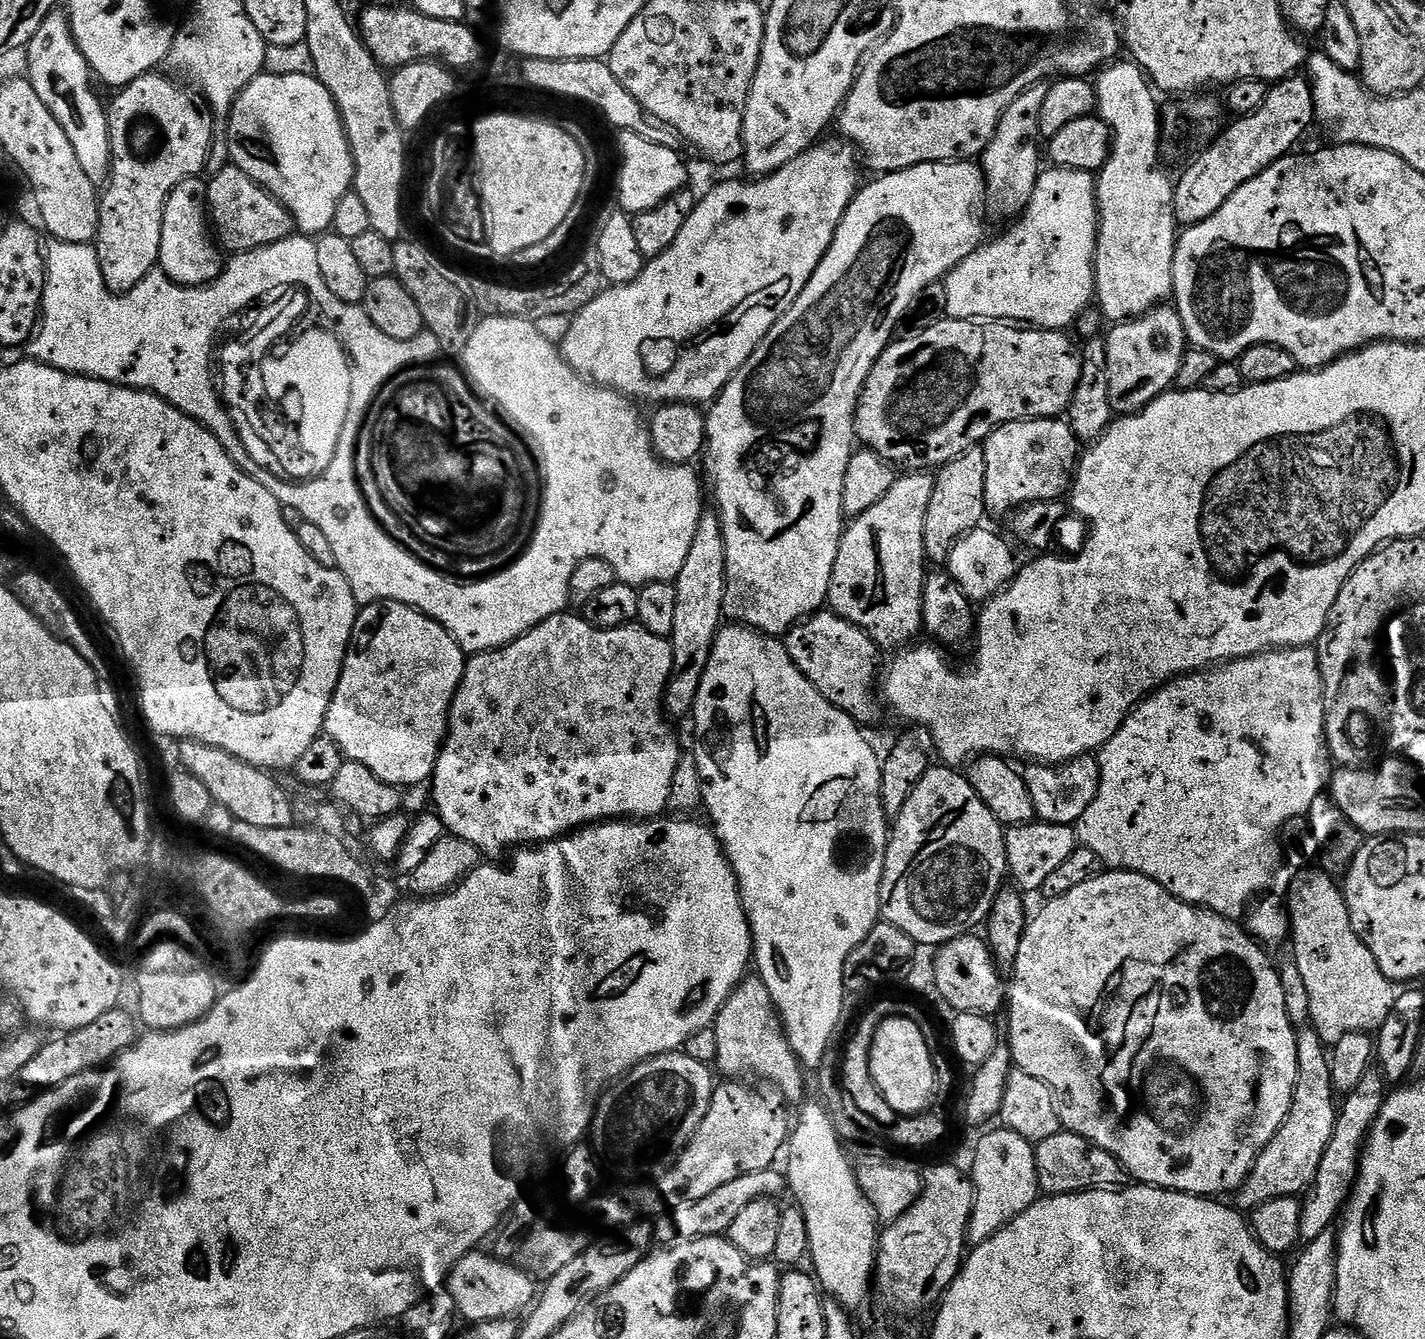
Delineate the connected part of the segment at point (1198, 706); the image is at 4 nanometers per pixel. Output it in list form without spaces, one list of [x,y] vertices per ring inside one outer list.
[[[1315,647],[1281,648],[1229,660],[1219,666],[1175,677],[1144,697],[1124,719],[1124,725],[1099,749],[1100,785],[1098,794],[1086,814],[1074,825],[1079,847],[1094,850],[1101,865],[1112,870],[1137,872],[1162,886],[1171,896],[1198,908],[1209,908],[1228,920],[1239,921],[1257,894],[1284,894],[1293,873],[1280,852],[1280,828],[1290,818],[1307,816],[1314,798],[1325,795],[1334,771],[1328,755],[1328,739],[1324,729],[1324,684]]]

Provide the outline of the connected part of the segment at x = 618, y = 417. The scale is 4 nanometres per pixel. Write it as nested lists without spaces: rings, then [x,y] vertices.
[[[293,234],[287,236],[282,242],[274,242],[265,248],[255,248],[253,252],[242,252],[233,255],[223,265],[221,275],[211,284],[204,285],[204,287],[188,288],[173,284],[168,279],[167,274],[161,270],[153,270],[146,278],[142,278],[138,289],[139,296],[140,300],[132,300],[136,298],[121,298],[117,293],[110,291],[102,278],[98,254],[92,244],[67,244],[61,240],[49,239],[46,244],[46,275],[44,278],[42,319],[32,339],[26,345],[27,355],[31,359],[37,360],[40,364],[54,366],[63,372],[72,372],[75,376],[89,376],[95,380],[105,380],[111,384],[121,384],[127,388],[140,388],[143,392],[153,392],[154,395],[161,396],[166,402],[173,404],[178,410],[182,410],[182,414],[186,414],[190,418],[194,418],[202,426],[206,426],[206,430],[210,430],[210,434],[214,434],[214,438],[218,438],[218,442],[222,442],[226,454],[230,454],[230,458],[234,458],[234,462],[246,475],[254,478],[254,482],[262,482],[262,486],[266,486],[266,490],[270,490],[270,494],[274,494],[274,498],[278,498],[280,505],[285,503],[295,506],[299,513],[302,514],[304,520],[314,522],[314,526],[322,529],[322,534],[326,534],[326,538],[334,550],[336,567],[340,569],[340,573],[346,578],[346,582],[350,582],[350,590],[354,594],[357,605],[376,604],[380,600],[393,600],[394,602],[409,604],[414,610],[426,614],[434,622],[441,624],[452,635],[454,642],[458,642],[458,646],[465,654],[492,652],[495,648],[505,648],[510,642],[522,638],[531,628],[546,622],[546,618],[561,615],[569,607],[570,574],[574,574],[574,570],[586,558],[602,558],[606,562],[610,562],[610,566],[614,566],[614,574],[617,581],[621,584],[631,584],[637,590],[643,588],[645,584],[653,584],[654,582],[666,582],[667,584],[675,582],[682,570],[682,565],[686,563],[686,554],[690,554],[690,542],[694,542],[694,534],[698,530],[698,522],[706,511],[704,500],[700,497],[700,480],[696,477],[695,467],[687,464],[665,464],[664,461],[658,459],[656,451],[652,449],[652,438],[648,435],[645,421],[640,421],[640,412],[636,409],[639,407],[629,397],[623,396],[620,393],[613,393],[609,388],[601,388],[599,384],[589,382],[580,373],[569,367],[559,347],[555,343],[551,344],[536,329],[539,327],[533,321],[523,316],[483,317],[477,323],[476,329],[470,334],[469,342],[464,348],[462,353],[464,364],[462,363],[462,368],[467,375],[468,383],[472,385],[473,389],[485,401],[495,405],[511,421],[515,431],[519,433],[524,443],[528,445],[531,459],[534,461],[542,481],[542,499],[538,509],[538,519],[535,521],[535,524],[537,523],[536,533],[533,534],[532,541],[528,544],[528,549],[505,572],[500,572],[497,576],[488,574],[483,578],[476,578],[469,582],[467,579],[457,578],[452,574],[445,574],[435,567],[432,569],[430,565],[423,564],[423,562],[428,563],[423,559],[420,559],[421,561],[415,560],[403,548],[405,547],[403,543],[393,540],[380,527],[380,523],[373,516],[371,510],[368,509],[368,504],[364,500],[364,494],[361,492],[356,478],[356,458],[358,455],[356,439],[359,438],[360,427],[364,424],[364,403],[371,396],[375,397],[380,389],[384,387],[384,383],[391,380],[397,372],[405,371],[406,366],[420,364],[418,363],[420,356],[416,349],[420,347],[426,348],[429,345],[432,346],[434,342],[428,331],[419,332],[418,335],[409,340],[390,338],[390,334],[382,334],[382,330],[378,330],[378,326],[374,326],[374,322],[370,322],[370,314],[366,314],[364,307],[359,304],[352,304],[352,320],[360,320],[360,324],[340,324],[340,320],[348,320],[348,316],[332,316],[332,328],[336,328],[336,332],[340,332],[340,340],[344,340],[344,344],[348,344],[348,352],[352,352],[352,401],[354,401],[352,404],[352,416],[348,416],[348,428],[344,428],[344,440],[340,440],[340,456],[336,456],[336,464],[332,464],[332,468],[328,468],[328,476],[322,477],[323,480],[328,480],[328,488],[336,488],[336,492],[326,492],[326,504],[298,504],[302,500],[300,474],[292,474],[292,472],[286,470],[286,466],[282,464],[282,460],[278,458],[278,454],[274,450],[274,446],[278,446],[278,444],[272,444],[272,440],[268,440],[268,424],[272,424],[272,428],[274,428],[276,426],[274,422],[282,420],[282,412],[278,412],[278,404],[276,406],[268,404],[268,400],[272,400],[272,402],[276,400],[274,396],[278,394],[280,386],[278,384],[266,384],[264,368],[266,368],[266,364],[270,364],[268,360],[272,358],[272,354],[280,352],[281,347],[285,348],[285,350],[294,350],[300,344],[300,332],[296,332],[296,330],[300,328],[300,322],[304,324],[306,314],[308,314],[310,308],[316,310],[316,312],[326,314],[334,306],[334,294],[330,294],[329,288],[326,287],[326,282],[322,282],[322,273],[318,267],[318,250],[316,249],[315,239],[303,234]]]

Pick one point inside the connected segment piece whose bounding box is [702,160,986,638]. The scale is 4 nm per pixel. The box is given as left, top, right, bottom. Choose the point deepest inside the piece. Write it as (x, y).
(779, 436)

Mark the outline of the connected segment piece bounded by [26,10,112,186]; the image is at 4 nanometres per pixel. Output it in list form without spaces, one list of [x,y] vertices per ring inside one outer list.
[[[63,11],[51,12],[38,26],[38,34],[30,38],[26,49],[28,55],[28,72],[26,78],[38,90],[38,98],[46,102],[50,114],[58,118],[58,126],[66,130],[66,138],[70,138],[70,146],[74,146],[74,155],[82,165],[86,178],[97,186],[108,183],[108,175],[112,169],[112,151],[110,150],[110,126],[105,105],[100,105],[96,92],[92,89],[93,77],[82,50],[78,50],[76,39],[72,33],[72,24]]]

